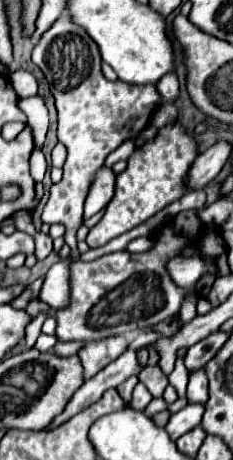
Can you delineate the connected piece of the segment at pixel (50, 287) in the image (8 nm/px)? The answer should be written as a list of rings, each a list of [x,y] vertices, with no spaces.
[[[61,16],[53,24],[53,28],[49,28],[49,32],[45,32],[45,36],[41,36],[41,40],[37,42],[37,46],[33,48],[33,62],[43,70],[45,78],[47,78],[47,82],[51,86],[51,94],[55,96],[55,106],[57,106],[57,112],[59,112],[57,138],[67,148],[67,160],[63,164],[63,178],[57,184],[51,186],[51,194],[49,194],[49,200],[47,200],[47,204],[43,208],[43,216],[41,218],[43,218],[43,224],[63,224],[67,228],[67,232],[65,232],[65,244],[71,248],[69,258],[61,260],[59,264],[53,264],[49,268],[39,298],[45,300],[53,310],[65,310],[69,306],[69,302],[71,302],[69,268],[79,258],[77,230],[83,226],[83,202],[87,198],[87,190],[89,190],[91,178],[103,166],[103,162],[105,162],[105,158],[107,158],[109,152],[113,152],[125,140],[135,138],[147,126],[149,116],[153,114],[153,110],[159,104],[159,94],[157,94],[155,86],[137,88],[137,86],[125,84],[121,80],[109,82],[103,76],[103,72],[101,72],[101,54],[97,50],[97,44],[85,32],[85,28],[79,28],[79,24],[75,24],[75,22],[69,20],[69,16]]]

